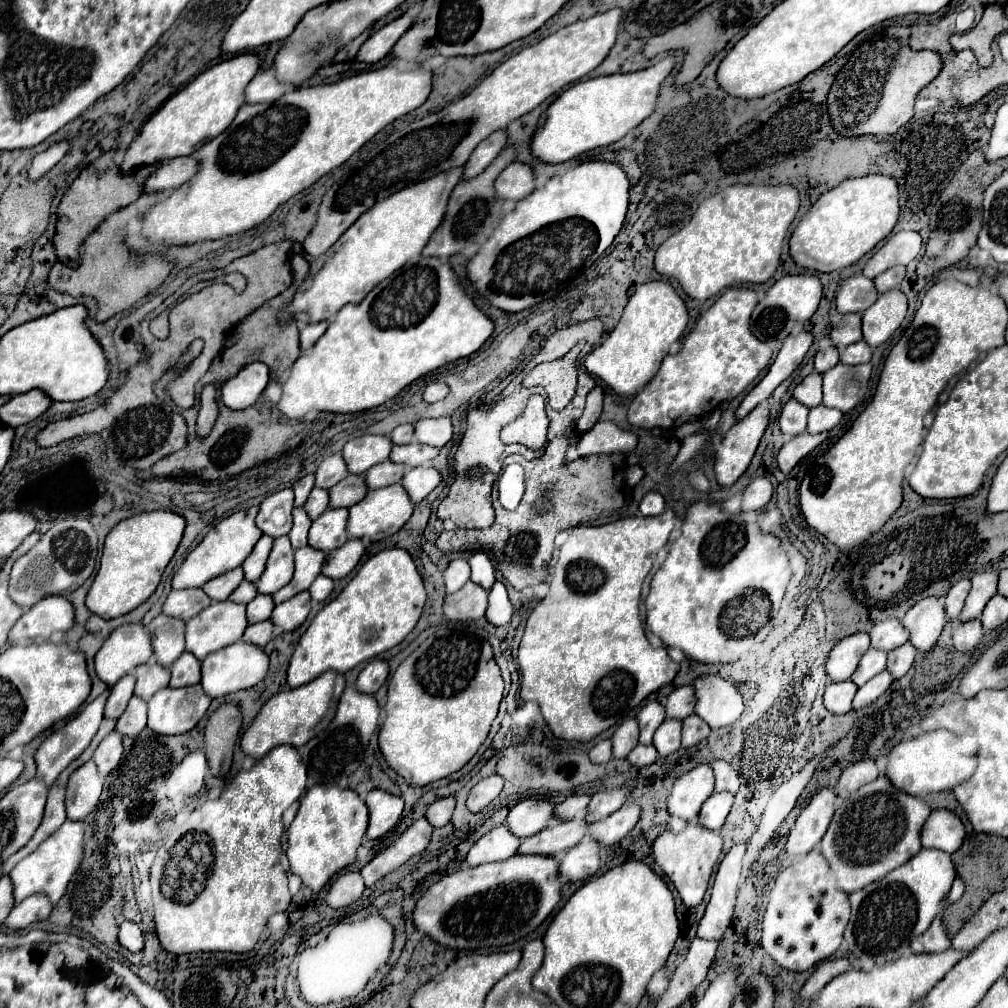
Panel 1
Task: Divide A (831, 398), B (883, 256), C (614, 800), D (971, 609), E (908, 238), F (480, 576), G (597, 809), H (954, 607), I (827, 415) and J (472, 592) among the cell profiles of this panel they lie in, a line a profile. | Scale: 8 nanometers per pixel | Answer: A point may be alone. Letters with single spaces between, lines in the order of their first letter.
A
B E
C G
D
F
H
I
J

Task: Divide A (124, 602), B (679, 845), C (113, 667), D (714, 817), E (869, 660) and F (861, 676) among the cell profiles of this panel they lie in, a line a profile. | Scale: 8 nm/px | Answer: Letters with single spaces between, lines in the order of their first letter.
A
B
C
D
E F

